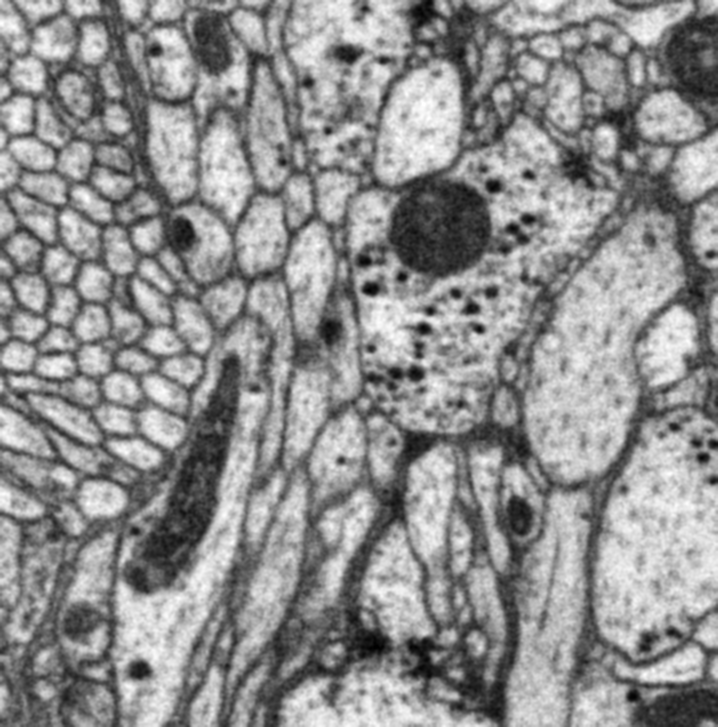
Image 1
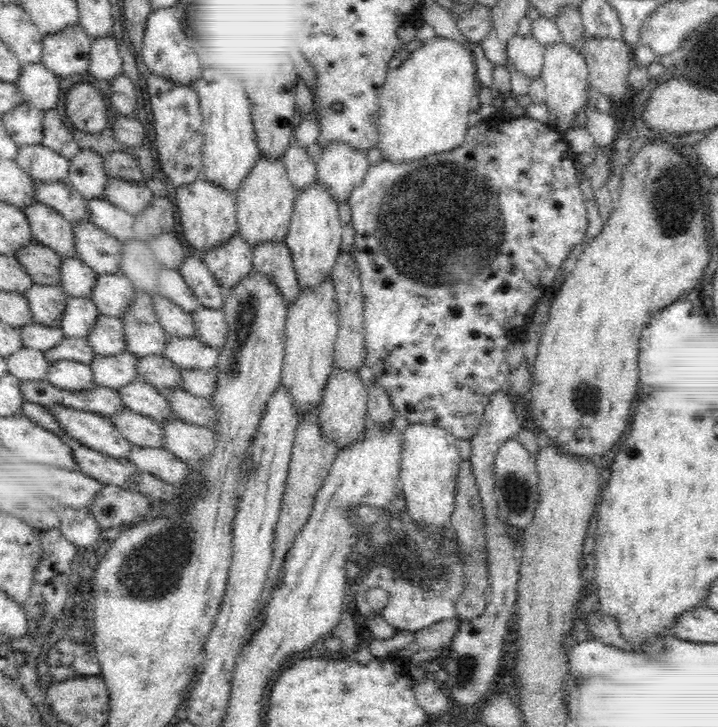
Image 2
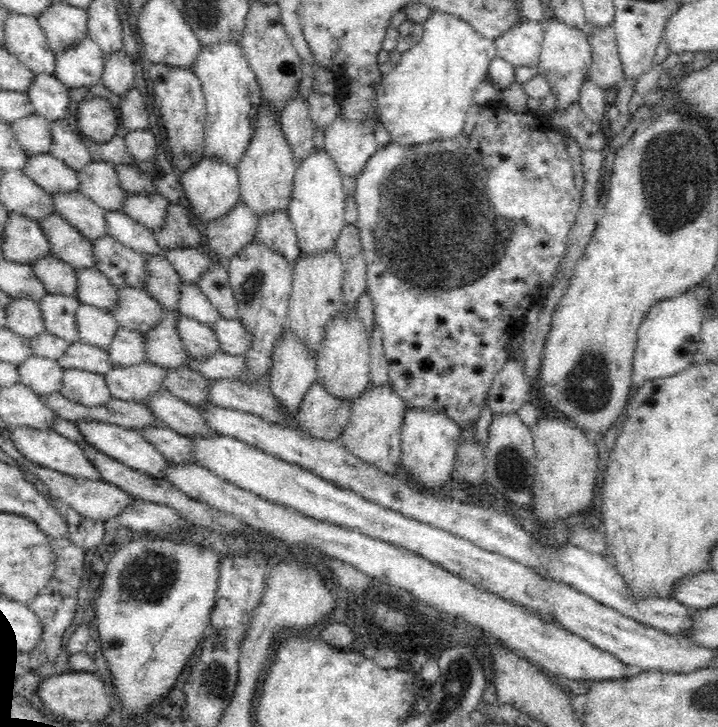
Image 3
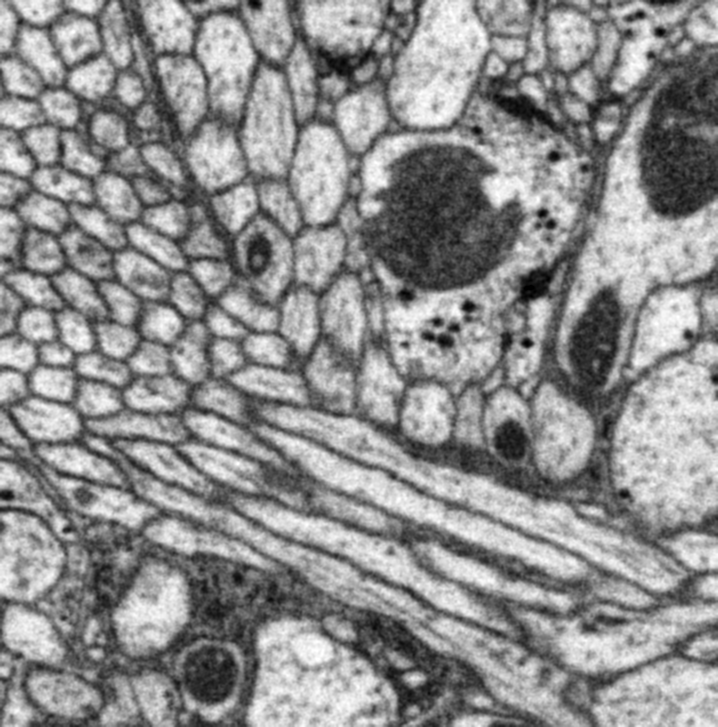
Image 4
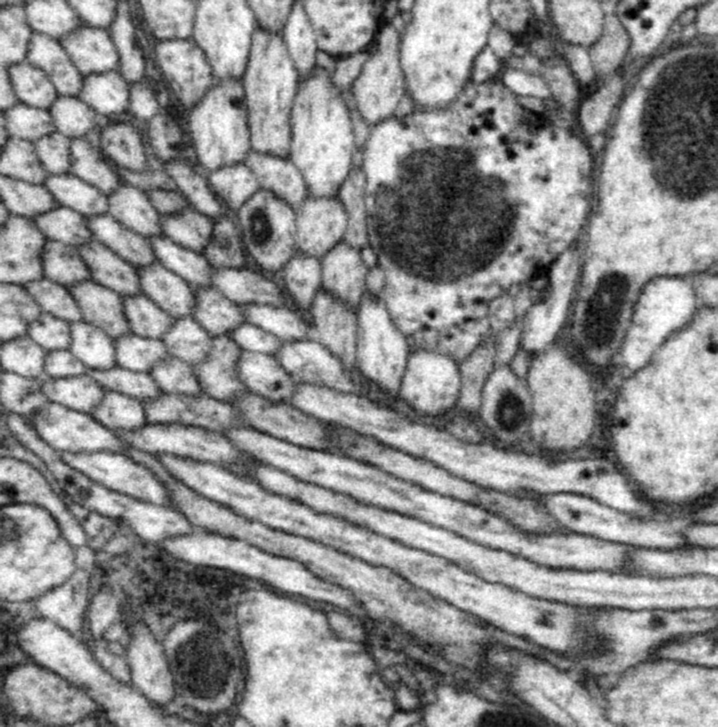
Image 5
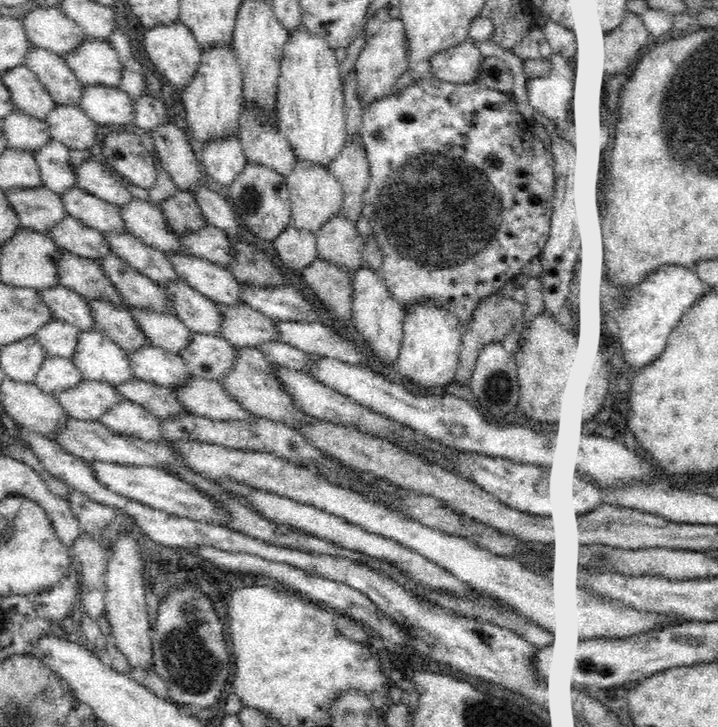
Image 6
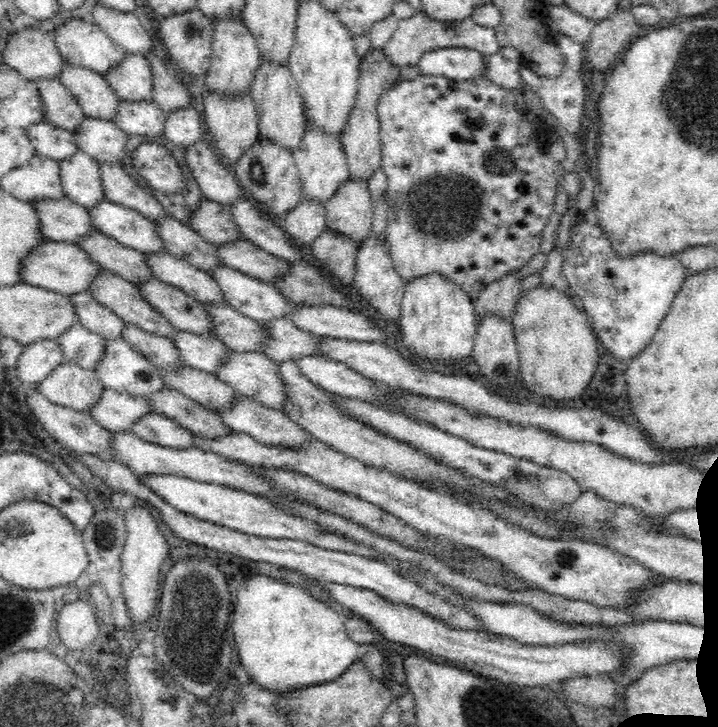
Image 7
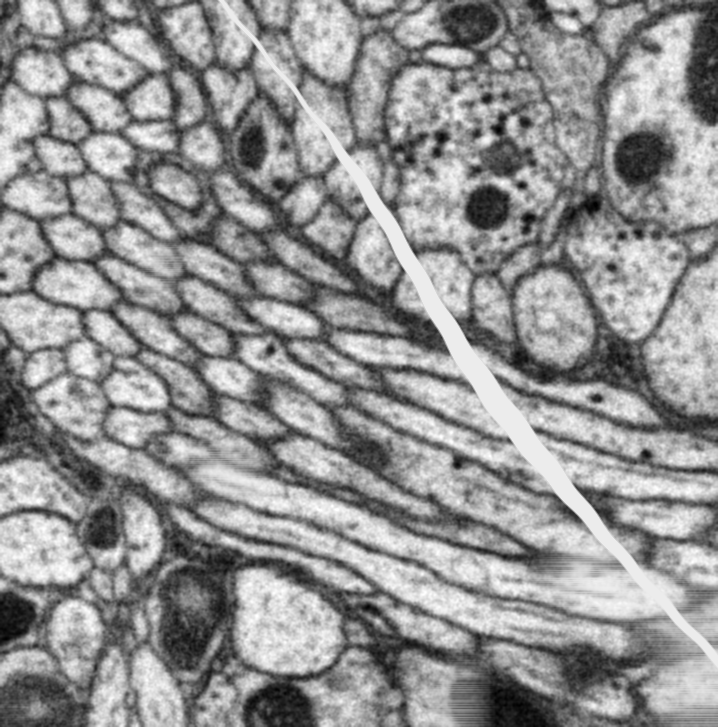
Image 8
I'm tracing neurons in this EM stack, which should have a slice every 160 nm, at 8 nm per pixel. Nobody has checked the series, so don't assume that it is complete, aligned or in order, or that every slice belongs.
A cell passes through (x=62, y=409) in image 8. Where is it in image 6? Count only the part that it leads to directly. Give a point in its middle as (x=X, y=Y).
(x=56, y=373)

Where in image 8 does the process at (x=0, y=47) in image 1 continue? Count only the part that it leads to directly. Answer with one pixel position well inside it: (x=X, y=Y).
(x=67, y=125)

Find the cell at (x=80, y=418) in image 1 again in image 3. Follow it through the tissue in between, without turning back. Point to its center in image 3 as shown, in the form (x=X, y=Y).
(x=126, y=446)

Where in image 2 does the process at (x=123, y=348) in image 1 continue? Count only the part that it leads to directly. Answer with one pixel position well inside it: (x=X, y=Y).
(x=156, y=369)

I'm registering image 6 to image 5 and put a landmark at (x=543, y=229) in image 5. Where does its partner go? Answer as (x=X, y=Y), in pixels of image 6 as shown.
(x=536, y=229)

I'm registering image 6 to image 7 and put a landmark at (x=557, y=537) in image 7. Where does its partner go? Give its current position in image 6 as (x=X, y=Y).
(x=547, y=537)

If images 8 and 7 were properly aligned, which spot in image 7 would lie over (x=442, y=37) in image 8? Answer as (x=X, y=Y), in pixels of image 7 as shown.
(x=435, y=42)

